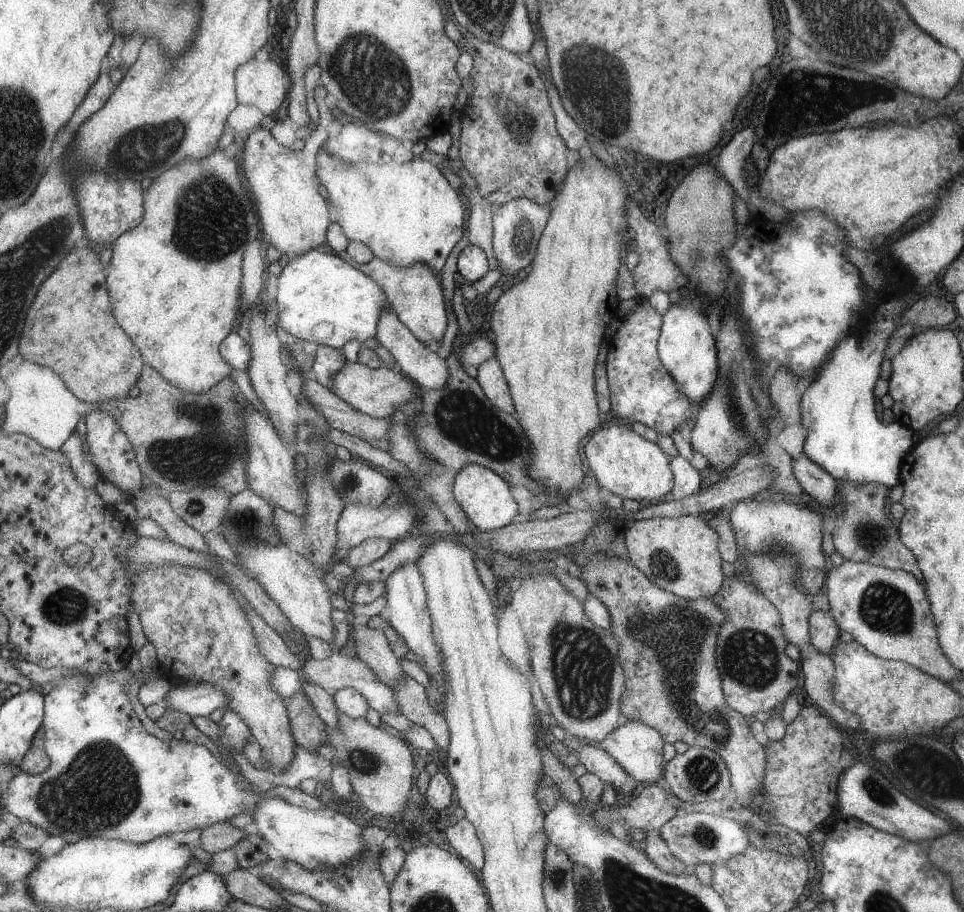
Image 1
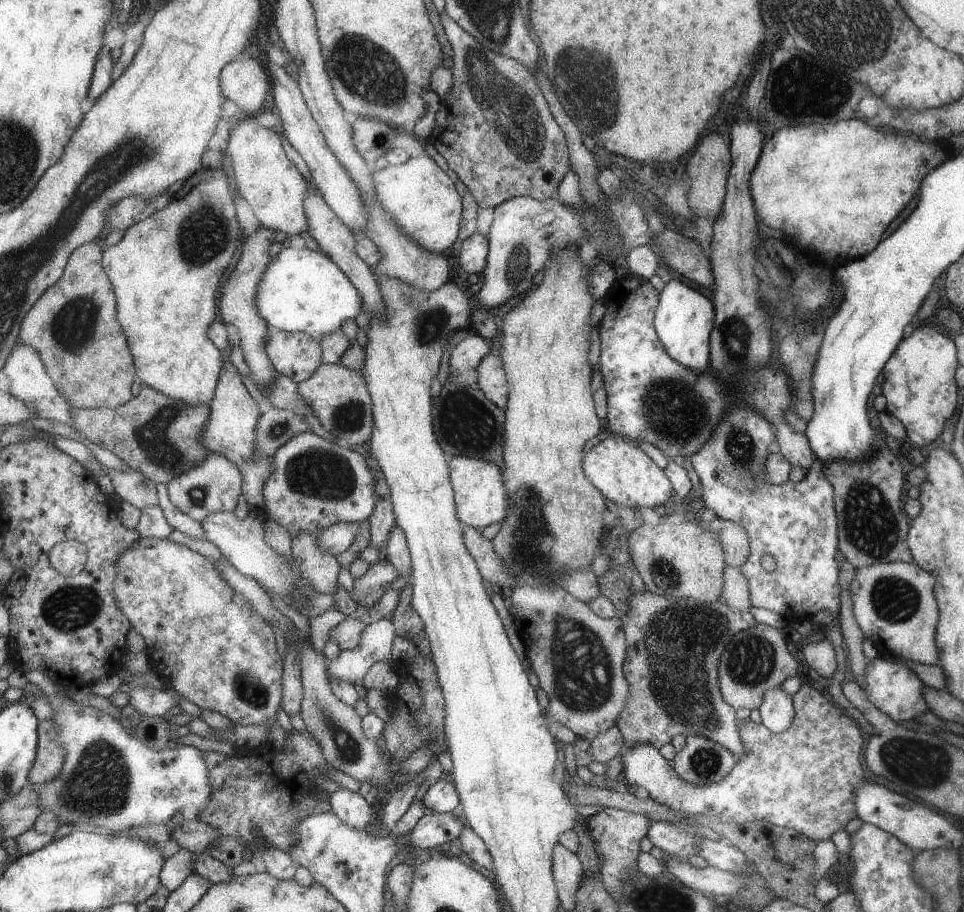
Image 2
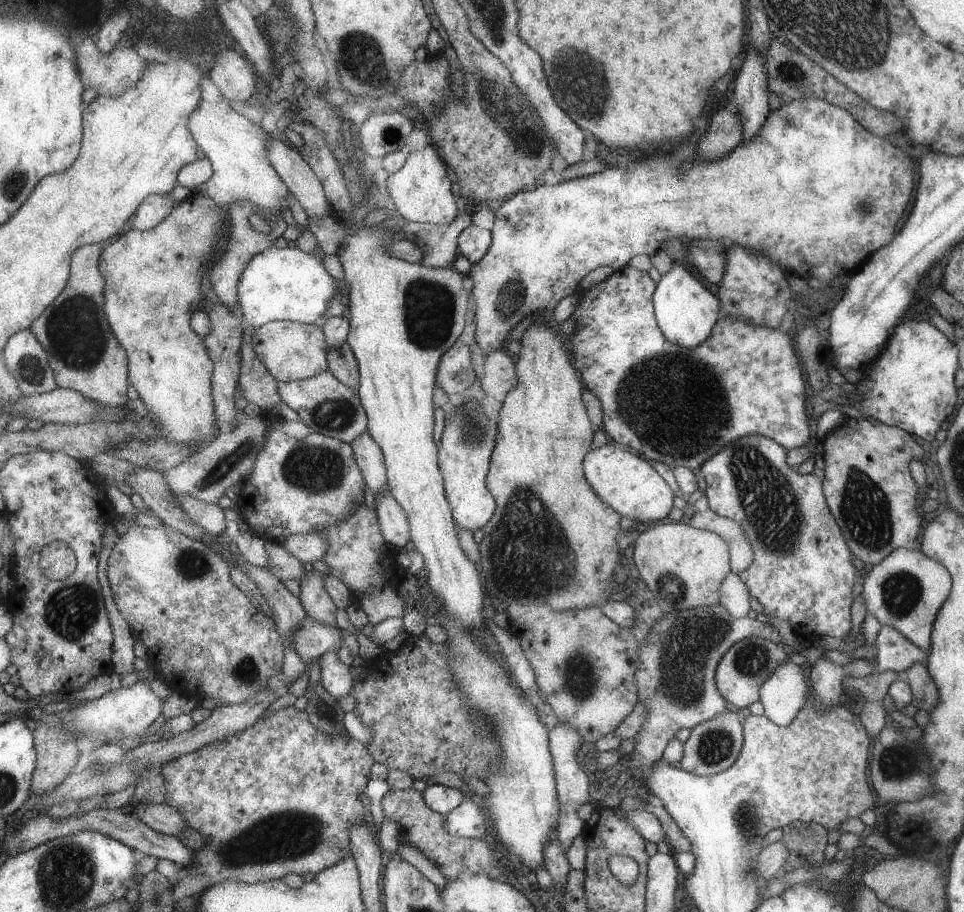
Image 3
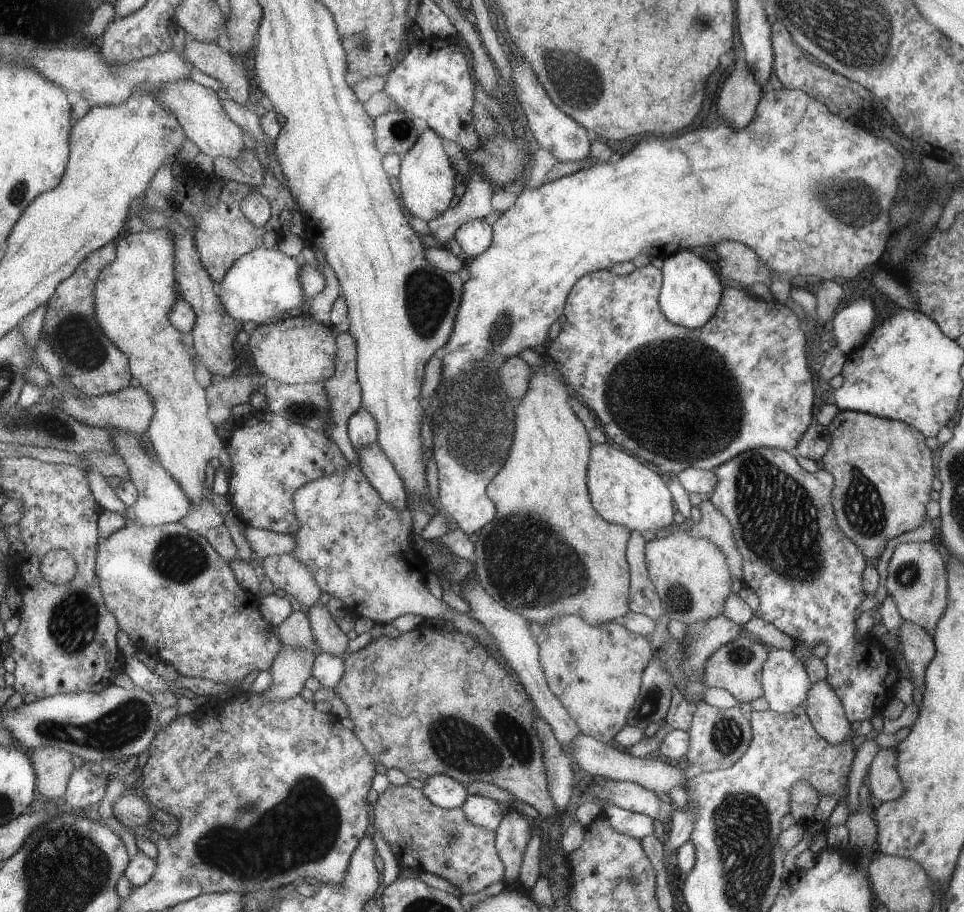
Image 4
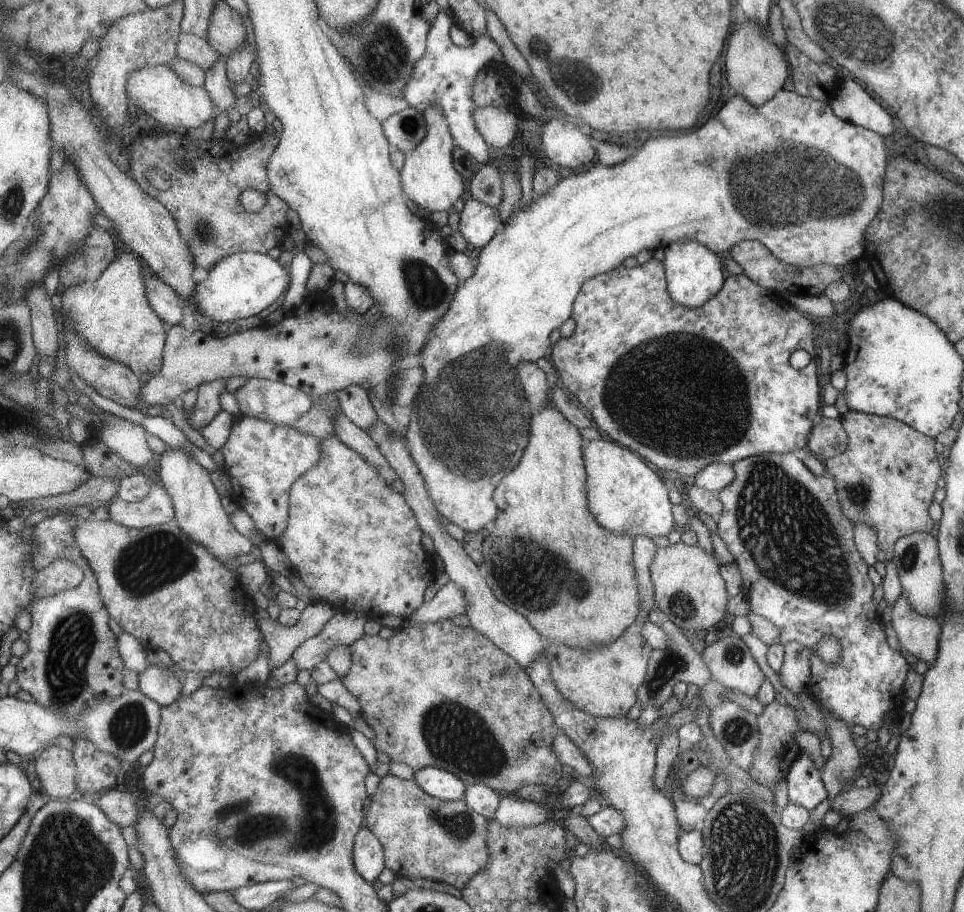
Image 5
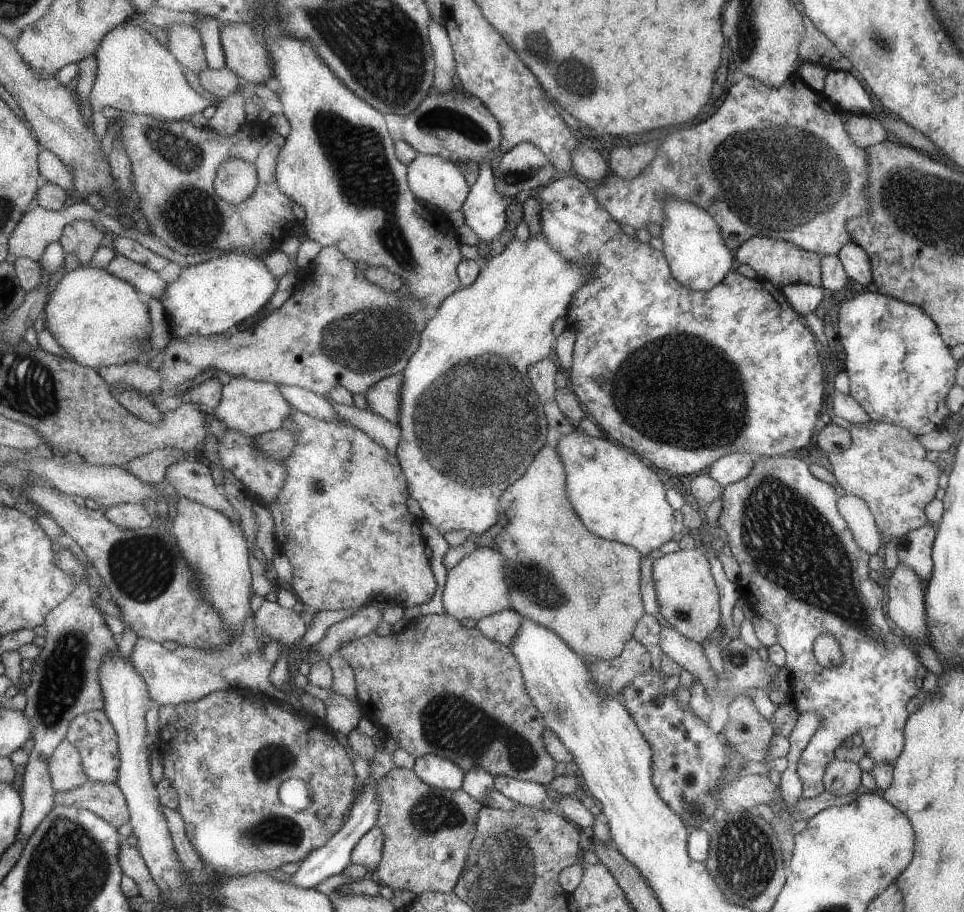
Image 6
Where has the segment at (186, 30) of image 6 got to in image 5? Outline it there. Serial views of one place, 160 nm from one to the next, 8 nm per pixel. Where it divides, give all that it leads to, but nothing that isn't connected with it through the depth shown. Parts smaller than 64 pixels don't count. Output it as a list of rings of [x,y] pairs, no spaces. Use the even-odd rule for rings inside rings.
[[[182,33],[178,45],[178,57],[193,62],[207,71],[219,62],[220,55],[211,47],[207,39],[190,33]]]

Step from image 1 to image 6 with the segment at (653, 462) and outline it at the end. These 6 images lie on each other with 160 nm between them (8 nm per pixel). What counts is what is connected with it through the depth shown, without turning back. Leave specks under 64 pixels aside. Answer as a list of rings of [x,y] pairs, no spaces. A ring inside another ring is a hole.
[[[581,430],[561,435],[555,447],[565,464],[566,497],[587,522],[587,530],[608,541],[632,546],[643,556],[673,536],[673,510],[665,500],[659,476],[633,452],[609,442],[606,436],[590,437]]]

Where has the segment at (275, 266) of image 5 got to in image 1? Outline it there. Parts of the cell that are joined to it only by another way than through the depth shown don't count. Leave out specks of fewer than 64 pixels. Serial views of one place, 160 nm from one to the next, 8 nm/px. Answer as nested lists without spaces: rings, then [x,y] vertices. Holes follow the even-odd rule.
[[[320,248],[291,257],[282,267],[277,275],[274,303],[276,324],[281,332],[309,342],[312,347],[327,345],[338,349],[351,339],[358,340],[362,345],[364,340],[374,336],[381,314],[391,309],[385,292],[371,277],[359,272],[337,256],[324,253]]]

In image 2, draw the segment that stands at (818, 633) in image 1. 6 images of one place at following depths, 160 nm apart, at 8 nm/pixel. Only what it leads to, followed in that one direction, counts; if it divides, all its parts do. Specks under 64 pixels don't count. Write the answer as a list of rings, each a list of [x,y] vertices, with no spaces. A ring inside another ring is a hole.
[[[826,638],[809,642],[809,644],[801,644],[799,650],[809,665],[812,675],[819,680],[830,680],[835,672],[836,663],[834,650]]]

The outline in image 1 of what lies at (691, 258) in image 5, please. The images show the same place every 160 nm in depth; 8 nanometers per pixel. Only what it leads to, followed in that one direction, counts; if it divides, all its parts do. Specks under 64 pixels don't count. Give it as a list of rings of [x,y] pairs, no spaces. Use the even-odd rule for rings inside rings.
[[[687,292],[682,293],[677,303],[671,303],[662,315],[661,330],[657,340],[658,357],[667,372],[678,384],[678,389],[695,406],[709,397],[717,382],[718,350],[716,342],[711,338],[709,324],[700,309],[695,309],[690,303],[691,297]]]

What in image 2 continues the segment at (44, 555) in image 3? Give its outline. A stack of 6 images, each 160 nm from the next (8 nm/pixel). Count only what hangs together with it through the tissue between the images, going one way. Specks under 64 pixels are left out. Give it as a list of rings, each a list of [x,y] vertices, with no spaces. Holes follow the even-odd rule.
[[[77,540],[61,542],[49,550],[49,566],[53,566],[60,574],[75,577],[82,574],[89,562],[89,548]]]

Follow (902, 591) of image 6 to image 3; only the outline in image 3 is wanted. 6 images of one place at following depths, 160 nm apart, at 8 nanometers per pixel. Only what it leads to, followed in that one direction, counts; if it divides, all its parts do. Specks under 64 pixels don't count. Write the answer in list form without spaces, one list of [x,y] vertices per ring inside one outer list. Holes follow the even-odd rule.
[[[913,662],[903,672],[902,677],[909,684],[914,696],[909,705],[915,707],[917,711],[930,713],[935,708],[935,704],[939,702],[937,700],[939,694],[931,676],[927,673],[926,666],[923,666],[921,662]]]

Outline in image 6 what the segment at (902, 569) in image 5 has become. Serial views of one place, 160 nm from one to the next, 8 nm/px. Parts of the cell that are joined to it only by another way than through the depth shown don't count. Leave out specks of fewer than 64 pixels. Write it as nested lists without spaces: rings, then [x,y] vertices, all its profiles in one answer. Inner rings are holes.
[[[927,524],[896,540],[898,562],[911,567],[921,582],[927,582],[933,576],[931,549],[936,536],[935,530]]]

